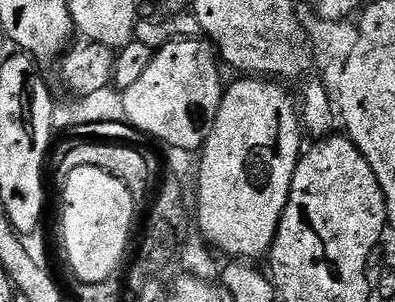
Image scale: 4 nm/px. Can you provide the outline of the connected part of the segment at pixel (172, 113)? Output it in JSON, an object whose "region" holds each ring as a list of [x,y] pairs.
{"region":[[[206,38],[170,40],[167,45],[154,53],[137,82],[121,92],[124,112],[122,115],[126,123],[134,126],[136,130],[143,133],[144,137],[151,139],[152,136],[155,140],[164,140],[171,148],[202,149],[223,101],[225,79],[223,80],[222,74],[219,73],[219,68],[221,69],[221,60],[215,45],[210,40]]]}

